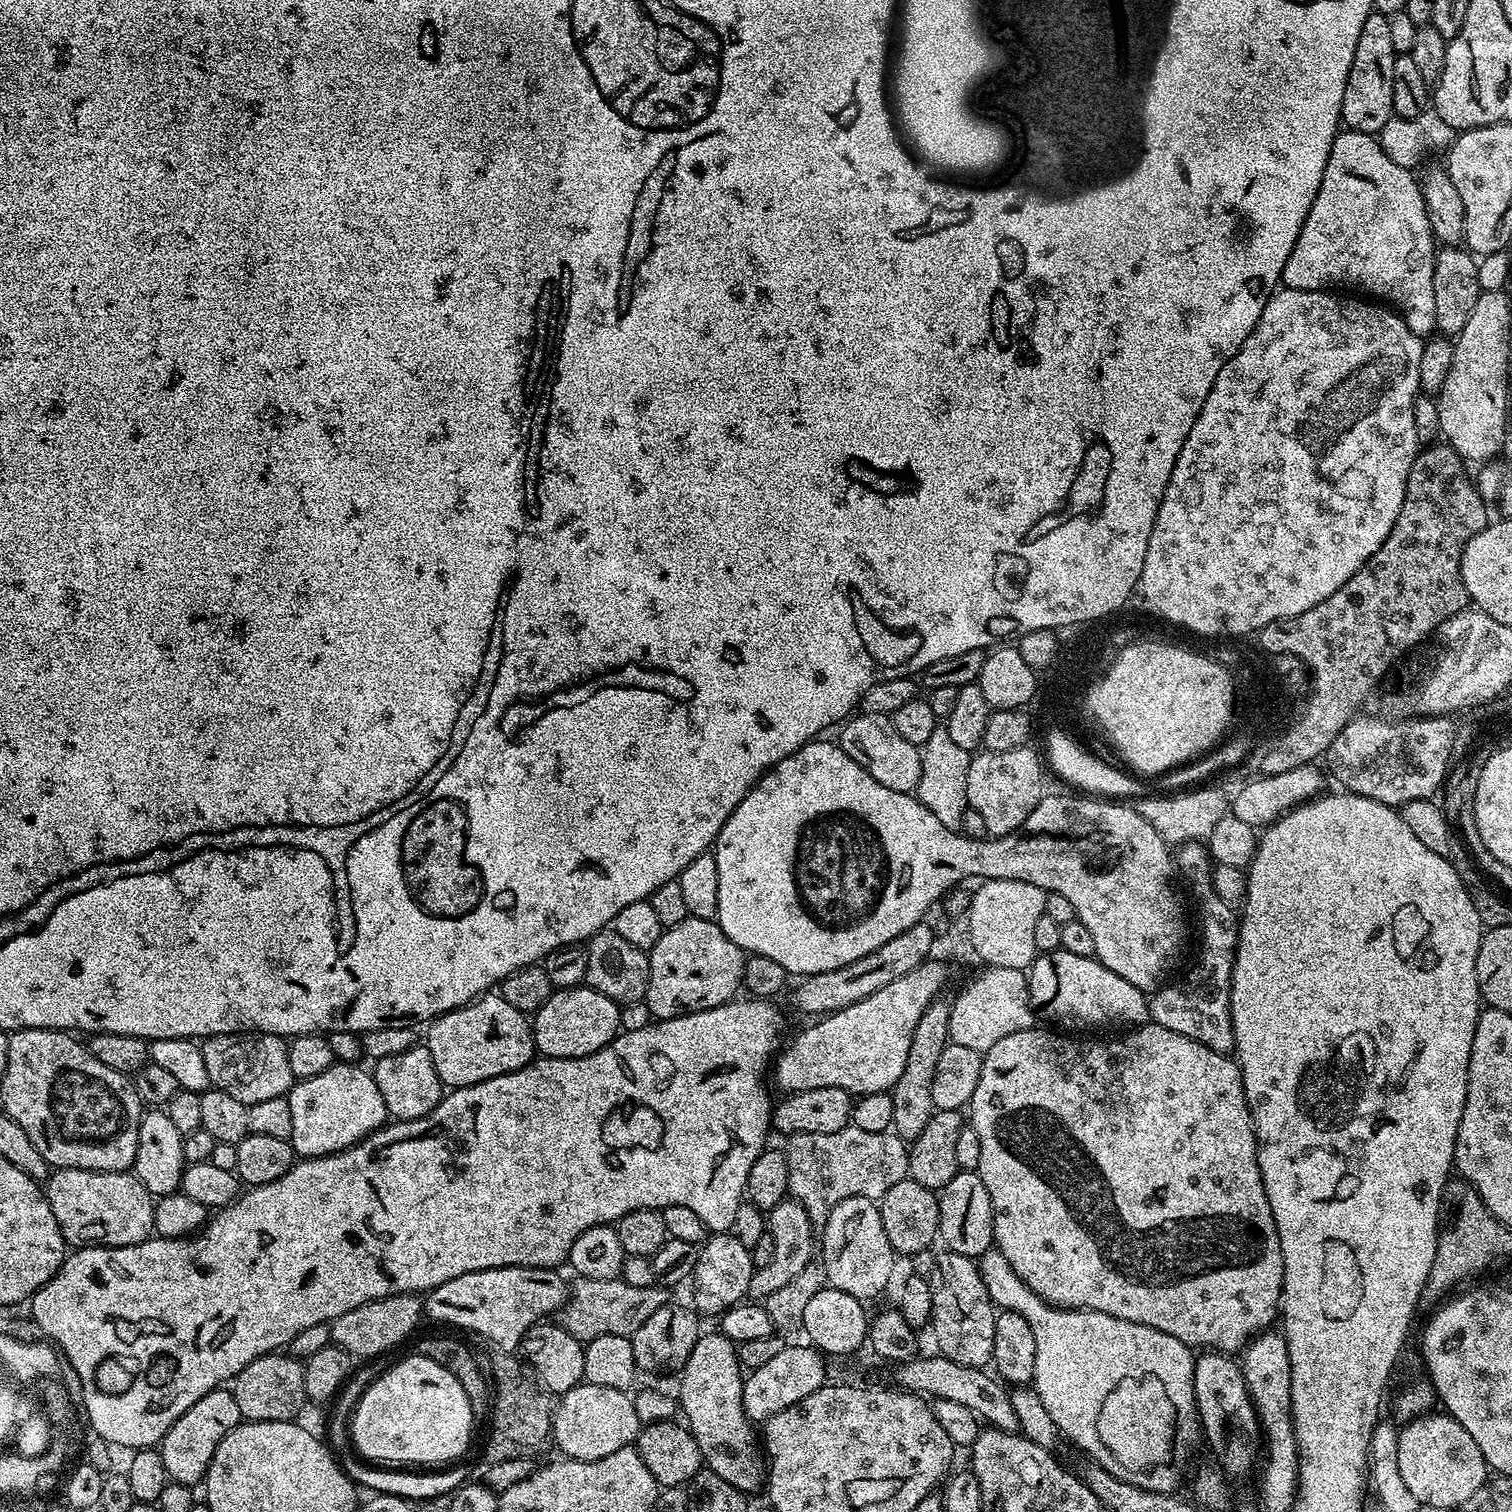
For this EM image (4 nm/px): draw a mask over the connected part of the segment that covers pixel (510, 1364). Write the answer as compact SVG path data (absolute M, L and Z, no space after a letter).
M503 1350L493 1353L490 1380L494 1385L494 1395L490 1400L492 1429L488 1432L488 1452L493 1461L520 1458L532 1454L528 1452L538 1451L544 1443L549 1443L554 1404L549 1393L529 1375L519 1359L515 1360L517 1357L513 1353Z

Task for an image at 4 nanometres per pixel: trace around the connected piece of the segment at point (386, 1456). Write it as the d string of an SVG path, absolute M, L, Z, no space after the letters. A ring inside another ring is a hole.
M413 1354L381 1373L361 1394L351 1417L351 1447L365 1461L401 1460L404 1466L432 1466L435 1460L452 1462L468 1448L472 1440L474 1413L466 1398L466 1390L458 1386L458 1378L438 1362Z

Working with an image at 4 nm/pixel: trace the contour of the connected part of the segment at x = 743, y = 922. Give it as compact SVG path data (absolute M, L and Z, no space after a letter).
M817 738L809 743L803 744L796 752L791 752L786 758L782 758L777 762L775 768L768 769L763 776L757 780L756 784L749 790L748 793L742 798L742 802L738 802L738 806L732 813L728 815L728 820L722 826L722 830L716 835L716 843L714 845L714 855L716 857L716 865L718 866L718 910L716 911L716 920L720 925L720 929L728 935L736 943L736 945L744 949L745 953L751 954L757 952L758 954L766 954L766 958L774 958L774 962L782 962L782 966L790 974L797 972L797 977L803 978L810 975L816 975L822 971L836 970L840 966L846 966L847 963L854 962L855 959L862 958L863 955L870 954L872 950L877 950L878 946L882 946L883 943L888 942L894 938L895 935L902 934L903 931L909 930L915 923L923 921L928 915L927 912L932 907L937 907L938 901L945 893L948 893L952 889L956 888L961 882L964 882L967 876L980 876L981 881L992 879L1020 879L1022 882L1033 883L1034 886L1038 886L1047 890L1048 892L1061 892L1069 902L1074 906L1076 911L1076 919L1081 920L1087 928L1090 929L1090 934L1094 938L1094 950L1096 951L1095 958L1078 958L1078 954L1070 954L1063 950L1057 950L1055 952L1045 952L1037 955L1030 968L1027 969L1028 986L1029 986L1029 1002L1033 1009L1038 1013L1041 1021L1047 1022L1052 1026L1059 1026L1064 1030L1072 1030L1068 1028L1116 1028L1112 1030L1124 1030L1129 1026L1139 1026L1141 1024L1149 1023L1150 1017L1148 1014L1148 1001L1147 995L1143 996L1140 992L1145 994L1151 994L1161 987L1164 975L1168 972L1168 967L1175 962L1180 956L1180 947L1184 944L1184 904L1180 901L1180 896L1176 893L1176 884L1172 879L1177 879L1178 869L1174 863L1174 852L1171 847L1164 841L1158 834L1158 830L1154 830L1154 826L1150 826L1150 822L1146 822L1146 818L1142 818L1142 814L1135 807L1127 808L1129 806L1124 802L1113 802L1108 798L1093 798L1088 794L1074 794L1076 796L1051 796L1051 794L1045 794L1040 797L1040 804L1034 806L1034 810L1030 810L1030 814L1026 818L1026 822L1022 822L1022 826L1015 832L1008 832L1004 836L997 836L995 838L985 838L983 840L975 840L969 836L965 836L961 831L953 832L953 829L947 828L938 822L938 818L934 818L934 814L930 814L930 810L926 810L926 806L922 806L922 802L917 800L915 795L899 792L898 790L890 790L886 786L882 786L882 782L874 782L874 778L870 778L870 774L866 774L866 770L862 770L862 766L858 766L858 762L854 762L854 758L850 758L850 754L846 754L840 748L839 743L833 742L832 744L825 738Z

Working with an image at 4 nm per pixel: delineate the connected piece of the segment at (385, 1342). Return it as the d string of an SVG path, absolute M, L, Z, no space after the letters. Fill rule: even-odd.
M402 1292L383 1296L377 1300L367 1300L365 1304L354 1306L331 1321L331 1343L337 1348L345 1348L353 1358L369 1358L391 1353L395 1344L400 1344L416 1328L422 1313L419 1295Z

